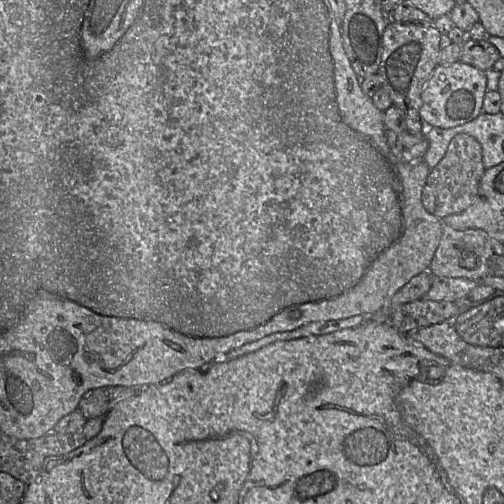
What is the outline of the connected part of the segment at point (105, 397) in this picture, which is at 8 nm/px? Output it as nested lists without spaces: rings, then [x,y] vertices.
[[[104,386],[100,388],[95,388],[87,391],[82,398],[80,399],[79,405],[78,405],[78,410],[83,414],[83,416],[88,420],[92,418],[96,418],[98,416],[104,416],[106,415],[117,403],[120,401],[123,401],[127,398],[132,397],[135,395],[139,388],[144,388],[144,387],[126,387],[126,386]]]

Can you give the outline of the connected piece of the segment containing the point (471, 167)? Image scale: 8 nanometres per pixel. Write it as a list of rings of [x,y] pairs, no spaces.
[[[455,135],[441,161],[431,169],[422,192],[422,203],[427,212],[440,220],[464,212],[476,199],[485,172],[482,147],[471,135]]]

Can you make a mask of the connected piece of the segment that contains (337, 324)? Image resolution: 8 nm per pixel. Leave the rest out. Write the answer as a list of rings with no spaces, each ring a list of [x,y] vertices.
[[[357,315],[341,320],[316,321],[294,330],[276,332],[259,340],[244,344],[240,348],[232,351],[230,353],[230,358],[241,357],[253,353],[277,341],[294,340],[302,337],[329,334],[347,328],[355,328],[364,323],[367,318],[369,317]]]

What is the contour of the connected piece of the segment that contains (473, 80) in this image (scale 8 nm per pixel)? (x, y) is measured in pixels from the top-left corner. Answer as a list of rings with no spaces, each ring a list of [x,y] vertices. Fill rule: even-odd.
[[[460,60],[448,65],[438,64],[421,93],[420,117],[425,125],[443,129],[465,124],[483,112],[487,91],[485,71]]]

